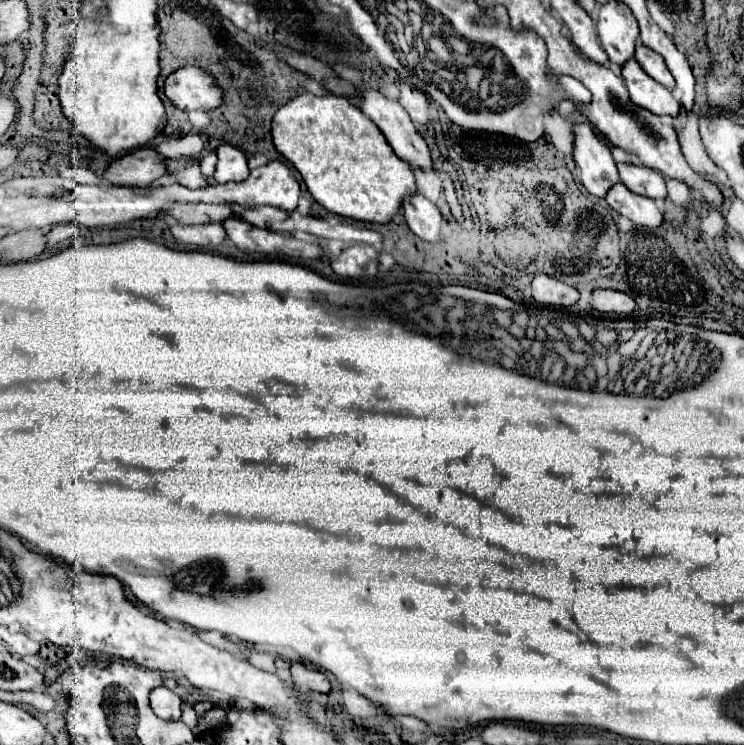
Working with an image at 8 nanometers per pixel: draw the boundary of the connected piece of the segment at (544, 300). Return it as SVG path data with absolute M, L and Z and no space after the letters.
M536 276L532 280L532 298L544 306L570 308L578 300L578 290L550 276Z

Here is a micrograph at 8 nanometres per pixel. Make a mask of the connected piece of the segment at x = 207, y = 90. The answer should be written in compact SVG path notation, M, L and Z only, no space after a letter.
M186 64L164 80L164 94L180 110L214 110L222 104L222 88L214 76L200 66Z

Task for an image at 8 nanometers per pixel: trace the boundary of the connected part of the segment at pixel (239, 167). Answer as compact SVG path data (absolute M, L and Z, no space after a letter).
M220 144L216 148L218 154L218 164L216 164L216 174L214 180L218 184L226 182L242 182L248 178L250 170L246 164L246 156L240 148L230 146L230 144Z

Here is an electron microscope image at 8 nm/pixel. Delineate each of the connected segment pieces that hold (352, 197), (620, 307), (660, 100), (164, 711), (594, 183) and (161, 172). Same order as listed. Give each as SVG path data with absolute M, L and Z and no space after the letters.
M308 92L294 96L272 118L272 142L274 142L274 148L278 150L278 154L282 154L288 162L292 162L294 168L302 174L310 194L326 210L340 214L340 216L350 216L356 220L388 224L392 220L392 216L398 212L398 208L402 206L404 220L418 238L422 238L426 242L442 240L444 216L424 196L414 194L416 182L414 182L414 172L410 170L410 166L394 154L394 150L388 146L388 142L386 142L384 134L378 130L378 126L374 122L370 122L370 118L364 116L364 112L360 108L350 104L348 98L334 96L334 94L316 96L316 94L308 94Z
M594 290L592 292L592 306L598 312L614 312L614 314L630 314L636 310L636 302L632 296L618 292L618 290Z
M630 60L622 66L622 78L634 104L650 110L656 116L678 116L680 102L672 98L668 88L662 88L642 68L638 68L636 60Z
M160 686L160 688L154 688L150 692L150 706L154 710L154 714L162 720L170 720L170 722L176 722L180 720L180 706L182 706L182 700L178 694L174 694L172 690Z
M576 124L574 136L574 160L580 168L584 188L598 198L606 198L610 186L620 182L608 146L598 140L588 124Z
M138 148L116 160L102 176L116 186L146 188L166 176L166 158L154 148Z

